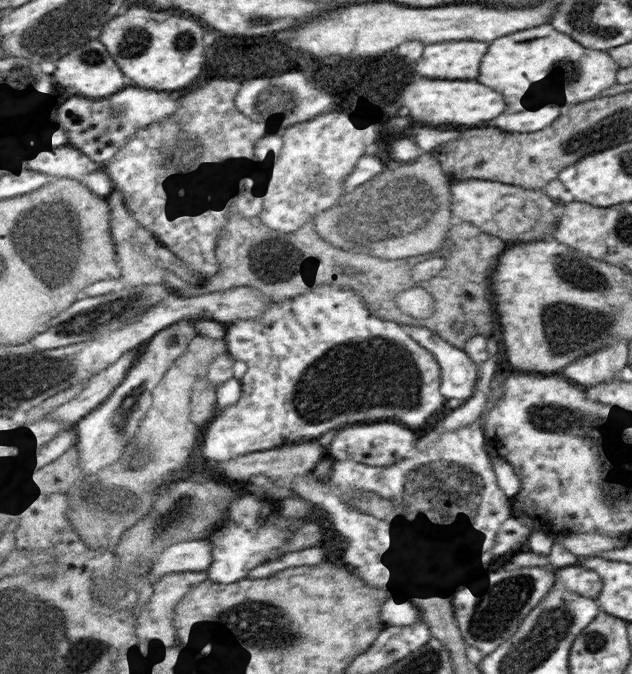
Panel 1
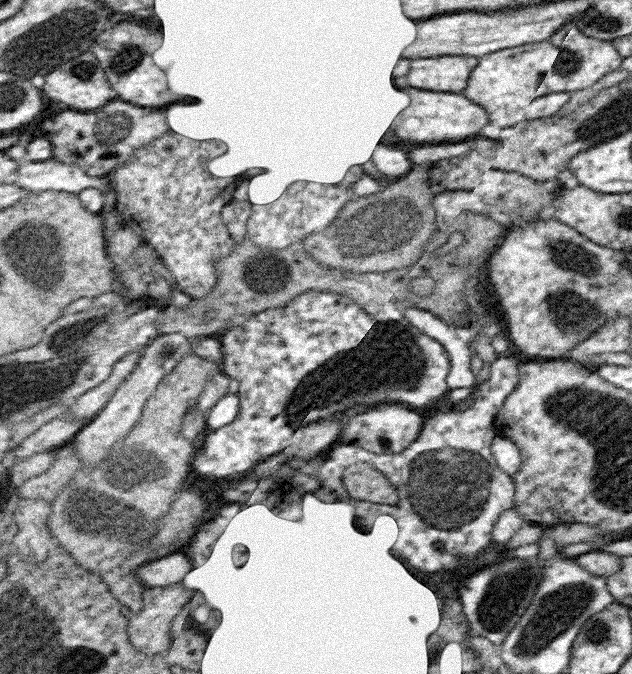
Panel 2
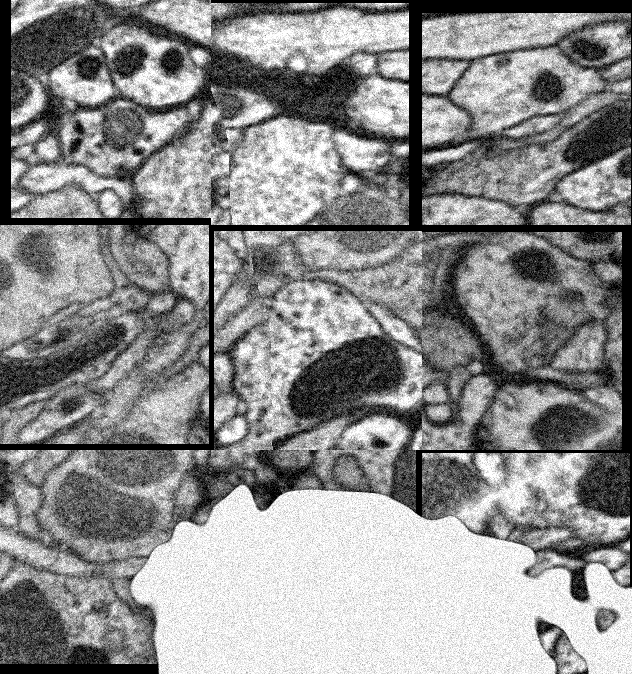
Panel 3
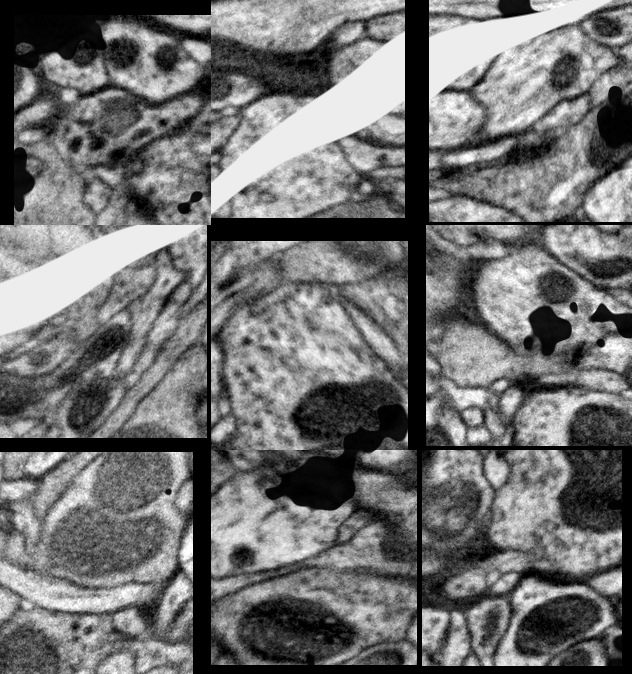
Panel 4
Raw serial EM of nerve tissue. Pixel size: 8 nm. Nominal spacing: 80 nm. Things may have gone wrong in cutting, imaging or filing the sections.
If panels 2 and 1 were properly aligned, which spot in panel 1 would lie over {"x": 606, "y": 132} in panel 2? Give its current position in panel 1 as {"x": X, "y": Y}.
{"x": 599, "y": 144}

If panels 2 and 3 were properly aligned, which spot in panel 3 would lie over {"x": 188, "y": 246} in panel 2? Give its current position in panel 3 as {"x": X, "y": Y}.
{"x": 188, "y": 246}

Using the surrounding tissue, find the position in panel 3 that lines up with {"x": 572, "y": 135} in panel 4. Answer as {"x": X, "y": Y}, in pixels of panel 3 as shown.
{"x": 550, "y": 140}

